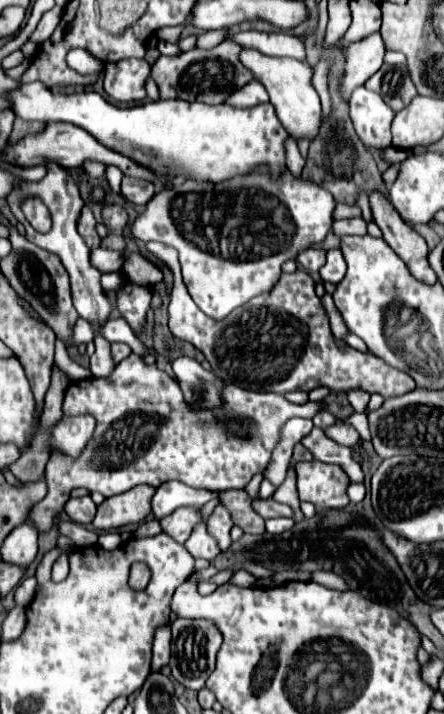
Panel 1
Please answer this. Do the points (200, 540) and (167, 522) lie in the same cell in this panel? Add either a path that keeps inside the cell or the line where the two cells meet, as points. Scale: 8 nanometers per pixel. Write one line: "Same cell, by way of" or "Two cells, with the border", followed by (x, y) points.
Two cells, with the border (184, 544), (191, 537), (193, 530), (196, 528), (196, 525), (202, 524), (204, 521)

